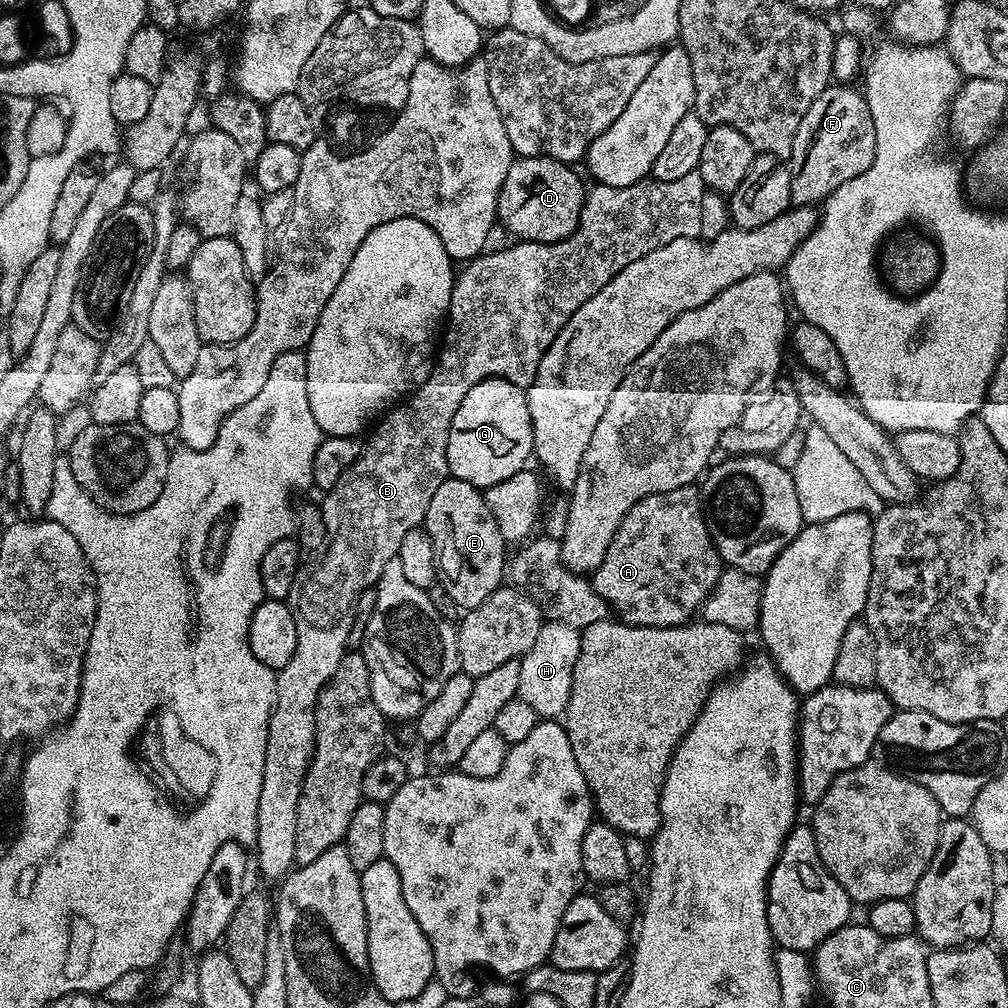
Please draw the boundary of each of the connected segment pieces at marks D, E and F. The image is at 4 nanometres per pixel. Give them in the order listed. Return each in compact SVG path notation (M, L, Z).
M522 156L513 159L506 174L506 182L502 182L502 190L498 194L496 218L499 227L504 227L517 241L530 244L563 242L570 234L574 234L586 195L586 184L580 181L576 171L575 167L558 162L549 156Z
M444 480L434 498L430 498L423 527L433 542L439 583L444 583L445 594L460 610L476 608L501 587L500 579L506 576L506 545L481 489L470 482Z
M830 86L826 90L822 90L822 94L818 94L818 98L814 98L810 110L806 110L806 118L802 118L802 126L798 126L792 158L787 161L793 205L819 205L827 200L828 195L834 190L838 190L838 186L850 182L850 178L858 178L858 174L862 174L862 170L870 170L876 153L874 118L870 118L870 106L866 102L863 91L859 87L852 87L856 86Z

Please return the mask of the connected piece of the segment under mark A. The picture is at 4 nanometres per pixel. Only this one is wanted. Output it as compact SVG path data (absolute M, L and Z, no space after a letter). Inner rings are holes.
M689 486L666 490L662 494L650 494L638 501L628 511L626 518L622 518L606 550L606 558L602 558L602 566L591 573L590 579L592 589L623 623L639 628L673 628L689 623L703 609L721 571L722 561L716 543L708 532L704 512L700 509L699 491Z

